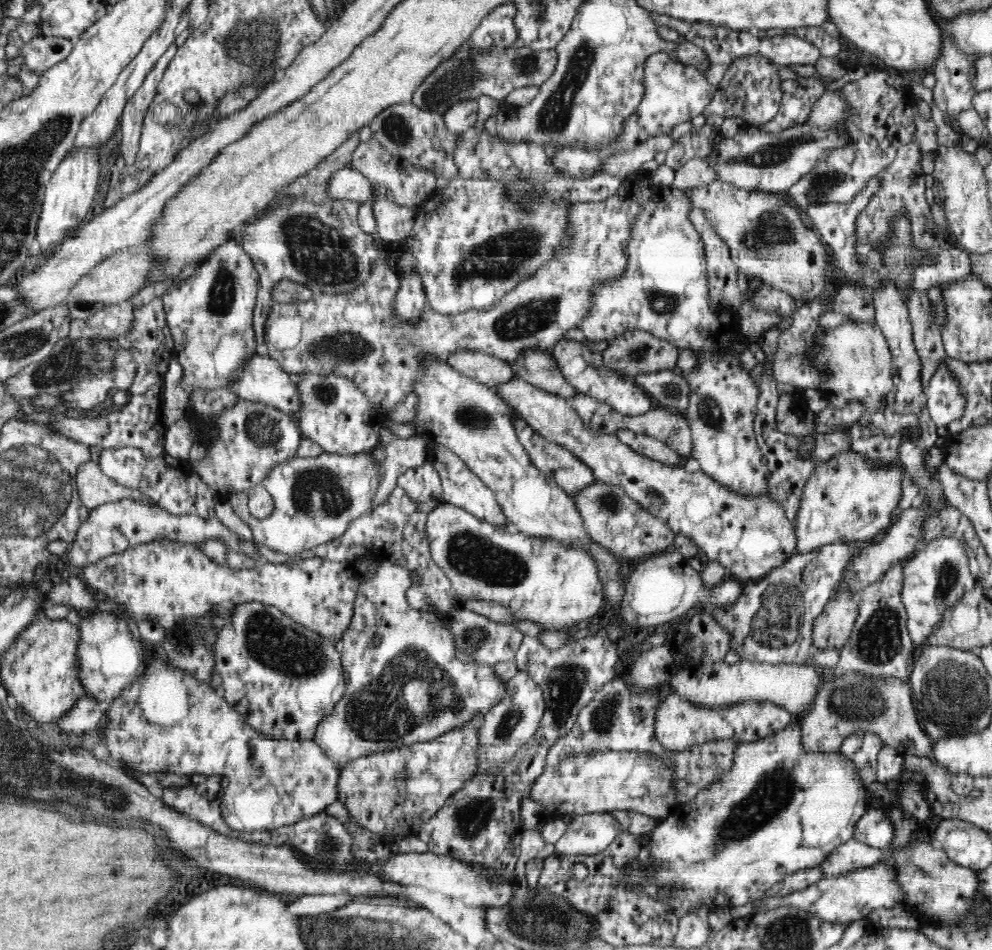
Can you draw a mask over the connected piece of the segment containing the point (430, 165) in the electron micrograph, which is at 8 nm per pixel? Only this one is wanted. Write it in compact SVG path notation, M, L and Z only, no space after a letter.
M413 102L395 104L385 108L369 125L373 137L394 156L402 157L413 166L432 170L437 178L451 181L459 176L454 161L456 135L445 125L443 115L418 108Z

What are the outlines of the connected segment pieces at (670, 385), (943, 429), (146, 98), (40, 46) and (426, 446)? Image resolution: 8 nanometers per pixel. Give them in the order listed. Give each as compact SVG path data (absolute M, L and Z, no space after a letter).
M662 370L641 373L632 380L643 393L658 400L661 407L681 413L687 409L690 400L690 385L686 383L683 373L676 370Z
M944 362L937 368L929 388L924 390L924 393L929 415L937 427L937 435L946 437L949 424L960 418L966 408L966 399L962 398L958 381L954 379L954 374L947 370Z
M172 44L168 46L166 52L159 56L156 64L145 76L140 88L134 93L134 96L128 100L123 110L123 116L119 123L122 131L122 140L119 146L120 154L126 165L134 166L139 149L139 140L141 137L141 128L143 120L147 115L148 106L154 98L157 90L157 84L162 80L164 71L169 62L176 54L177 46Z
M58 36L35 37L20 50L24 65L38 76L62 62L74 47L74 42Z
M386 426L381 429L380 443L386 448L386 460L382 468L383 478L372 500L372 509L384 504L390 492L397 487L397 478L406 469L424 464L431 453L431 441L428 438L416 435L400 439L390 429L386 429Z

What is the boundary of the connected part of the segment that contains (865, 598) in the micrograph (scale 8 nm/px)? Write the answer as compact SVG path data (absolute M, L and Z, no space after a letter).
M900 559L891 566L878 580L860 592L860 614L856 618L854 630L848 643L839 654L839 661L834 673L844 674L848 671L866 674L866 677L900 677L908 682L908 662L912 652L913 641L908 633L908 611L902 603L902 568L906 559Z

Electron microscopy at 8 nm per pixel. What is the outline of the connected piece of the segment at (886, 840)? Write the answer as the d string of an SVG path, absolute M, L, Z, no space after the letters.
M871 806L854 826L854 839L876 849L890 849L894 842L894 825L880 807Z

